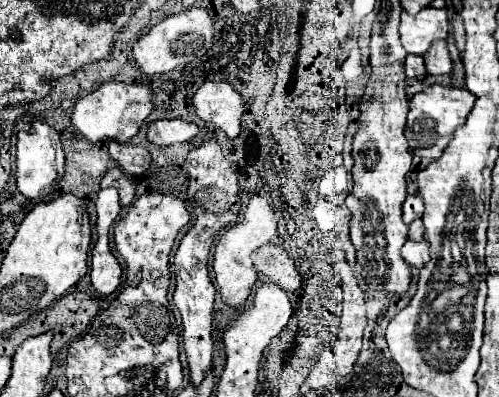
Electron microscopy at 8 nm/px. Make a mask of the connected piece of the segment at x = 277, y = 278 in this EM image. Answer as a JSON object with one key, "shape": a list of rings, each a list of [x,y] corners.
{"shape":[[[265,244],[255,250],[253,264],[259,274],[279,284],[283,290],[297,290],[303,284],[303,278],[295,268],[295,260],[291,260],[277,244]]]}

